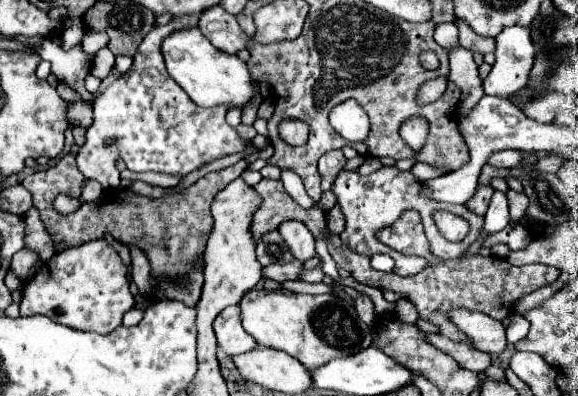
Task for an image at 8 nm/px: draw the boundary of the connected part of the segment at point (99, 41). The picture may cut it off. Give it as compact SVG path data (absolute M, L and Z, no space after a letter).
M89 31L89 33L83 35L83 49L85 49L87 53L97 53L97 51L103 49L107 43L109 43L109 37L107 37L105 31L99 31L99 33Z

